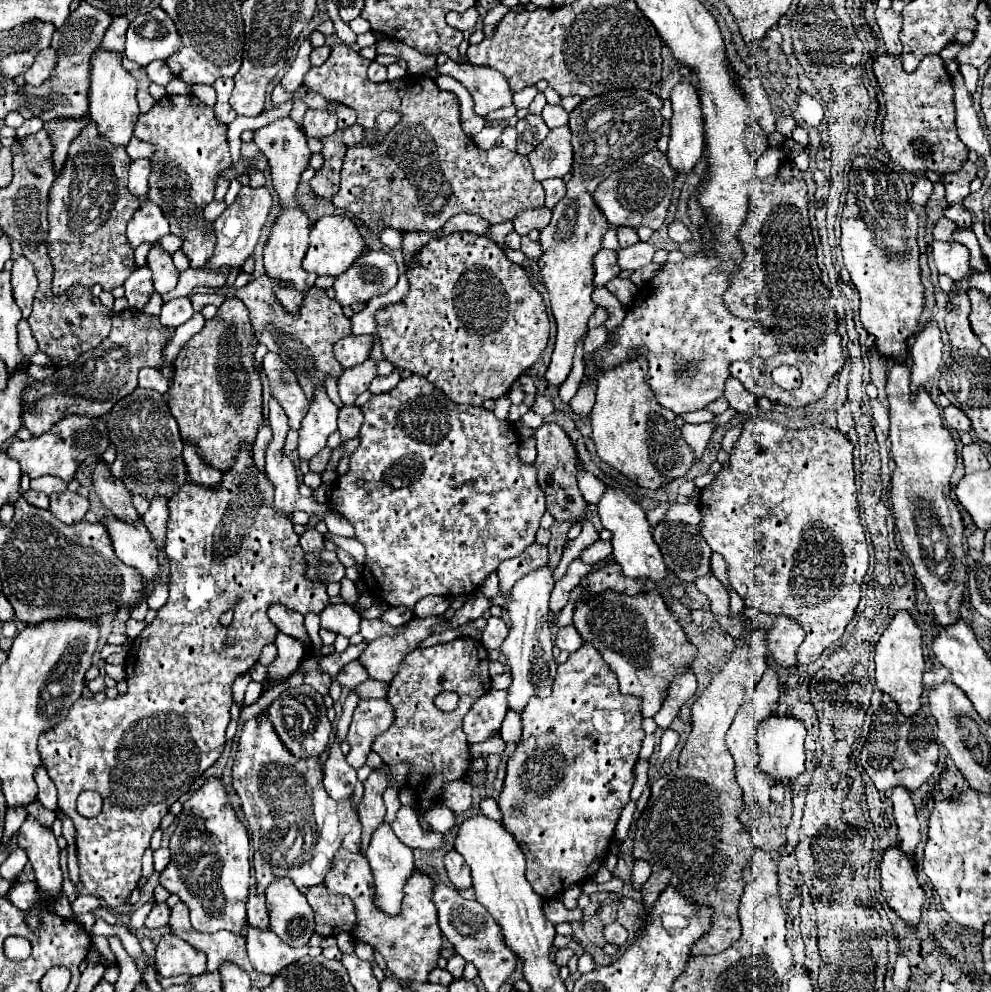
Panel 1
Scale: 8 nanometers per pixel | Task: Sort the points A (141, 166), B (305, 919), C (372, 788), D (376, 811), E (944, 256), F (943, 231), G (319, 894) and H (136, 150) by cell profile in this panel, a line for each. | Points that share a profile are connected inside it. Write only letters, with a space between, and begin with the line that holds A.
A
B
C D
E
F
G
H

